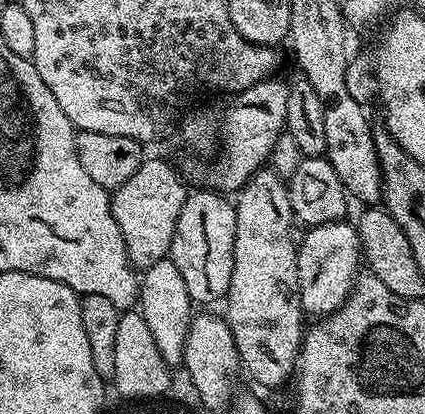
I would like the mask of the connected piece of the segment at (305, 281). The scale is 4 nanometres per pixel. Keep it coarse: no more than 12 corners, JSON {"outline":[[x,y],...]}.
{"outline":[[346,220],[308,228],[296,253],[304,314],[347,301],[363,259]]}

